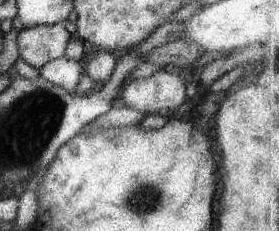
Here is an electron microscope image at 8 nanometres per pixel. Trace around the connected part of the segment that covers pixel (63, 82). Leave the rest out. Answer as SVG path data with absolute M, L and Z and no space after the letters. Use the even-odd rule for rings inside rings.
M65 57L51 60L39 69L39 75L43 76L47 82L66 92L73 92L81 74L82 67L78 62L67 60Z

